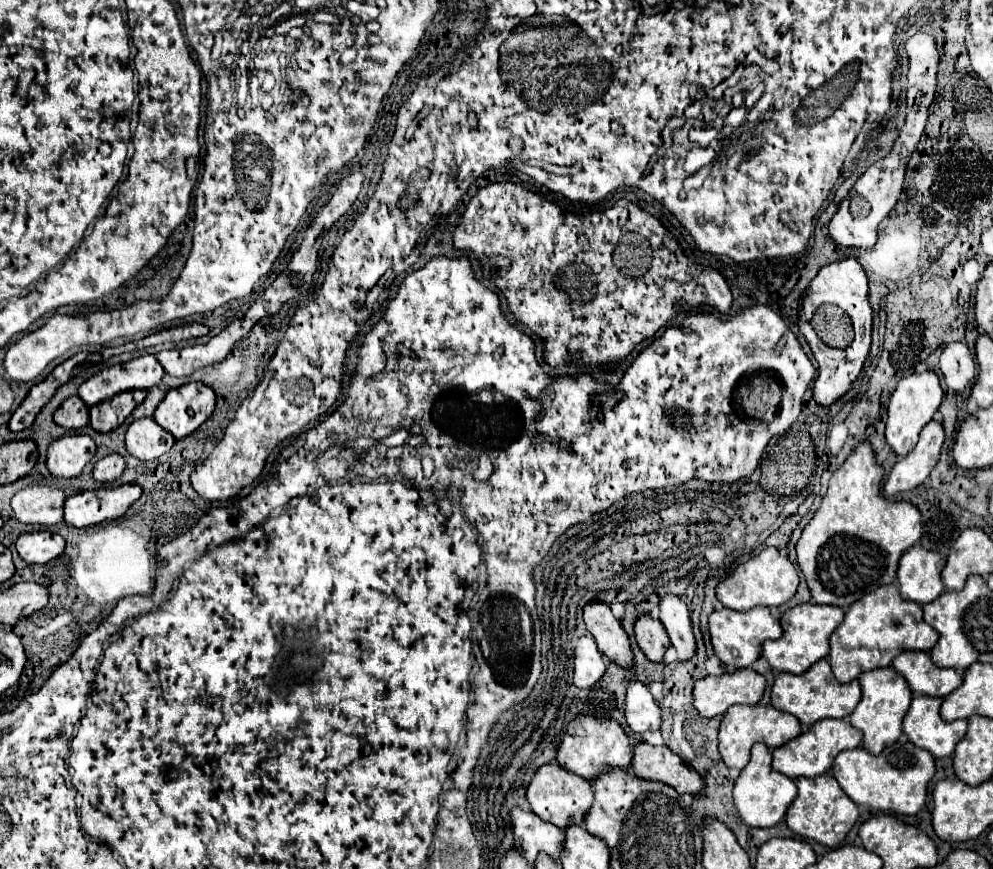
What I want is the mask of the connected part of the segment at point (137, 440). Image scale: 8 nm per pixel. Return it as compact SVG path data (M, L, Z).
M149 417L133 421L125 433L127 451L141 461L157 459L157 455L167 453L173 447L173 443L175 443L173 435L161 429Z

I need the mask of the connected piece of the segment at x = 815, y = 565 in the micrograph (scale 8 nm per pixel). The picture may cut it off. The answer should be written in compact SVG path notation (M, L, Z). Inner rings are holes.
M859 443L847 461L831 475L829 489L815 511L809 525L803 529L797 541L797 563L807 579L811 595L817 603L851 607L867 591L873 591L881 585L893 583L897 577L899 557L921 539L921 511L909 501L889 501L881 493L883 467L875 461L871 443Z

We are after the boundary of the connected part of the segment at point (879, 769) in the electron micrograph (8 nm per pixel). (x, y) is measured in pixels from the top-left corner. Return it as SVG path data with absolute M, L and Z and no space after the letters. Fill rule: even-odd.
M903 735L897 743L881 751L881 755L869 755L863 747L841 751L833 761L831 773L857 805L867 805L893 815L915 815L925 805L927 787L935 775L935 757L929 751L915 747Z

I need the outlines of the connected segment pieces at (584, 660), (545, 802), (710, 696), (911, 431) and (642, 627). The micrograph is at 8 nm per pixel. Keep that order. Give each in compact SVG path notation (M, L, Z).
M591 635L581 637L577 641L577 649L575 649L575 675L573 675L573 683L579 689L593 687L605 675L605 669L607 669L607 661L601 655L601 651L597 649L595 639Z
M551 763L551 765L543 765L533 775L533 781L527 789L527 801L535 815L539 815L543 821L553 823L559 829L563 829L563 827L569 827L571 823L581 825L585 821L585 815L593 803L593 791L591 791L591 783L587 779L583 779L571 771L565 771L557 763Z
M753 669L705 677L695 683L695 709L701 717L723 715L731 705L757 705L765 691L765 677Z
M927 369L923 373L913 373L909 377L903 377L897 385L897 389L891 395L889 401L889 419L887 419L887 431L885 431L885 439L891 445L891 449L899 455L905 457L919 439L919 431L933 419L935 411L939 409L943 399L943 389L939 385L939 377L935 371Z
M649 615L639 617L639 621L635 623L635 637L649 661L661 663L665 651L671 647L667 631L663 631L663 623L659 623L659 619L653 619Z

